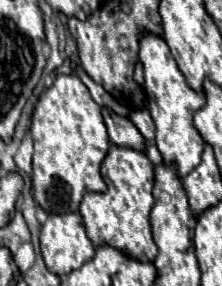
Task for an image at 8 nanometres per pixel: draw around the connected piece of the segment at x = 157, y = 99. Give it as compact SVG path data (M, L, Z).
M144 30L140 34L140 52L138 52L138 60L142 62L144 66L144 92L146 92L146 108L148 112L152 114L154 118L154 124L156 124L156 146L162 154L162 158L166 162L174 162L176 164L176 170L178 170L178 176L184 178L190 170L194 170L198 164L200 164L200 156L202 156L202 150L204 150L204 140L200 136L200 132L196 130L194 122L192 122L192 116L198 108L202 108L206 104L206 96L202 92L194 92L188 84L186 84L186 78L182 76L180 68L176 66L170 50L168 50L168 44L164 42L162 36L154 34L154 32L148 32Z

